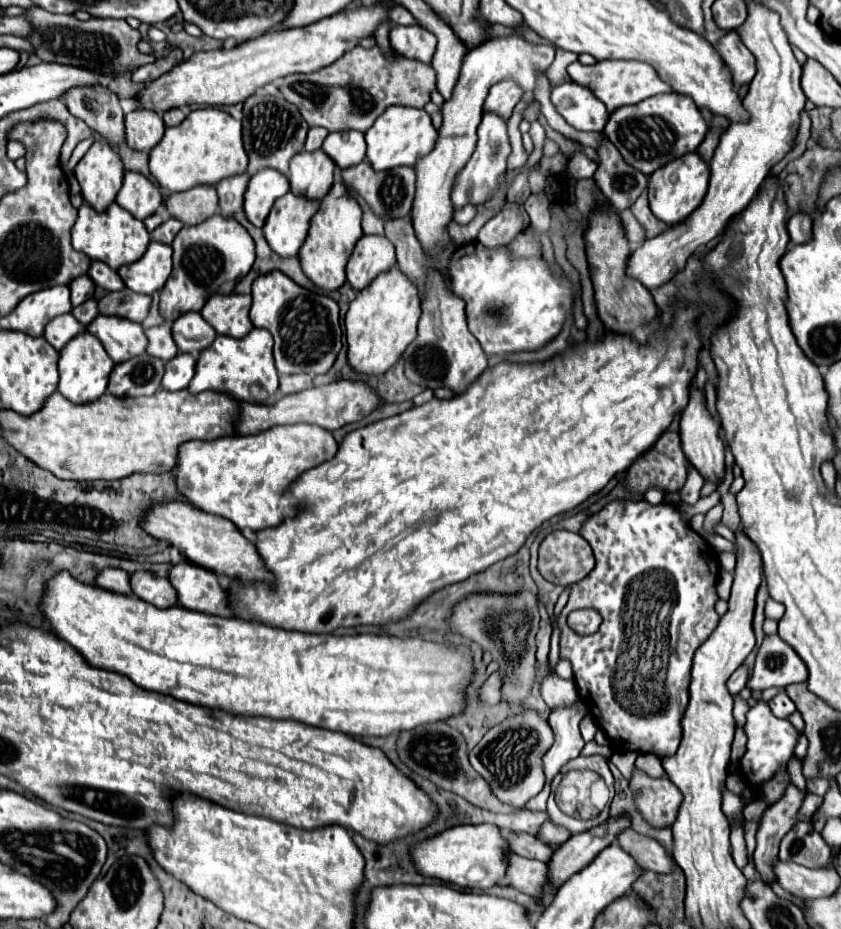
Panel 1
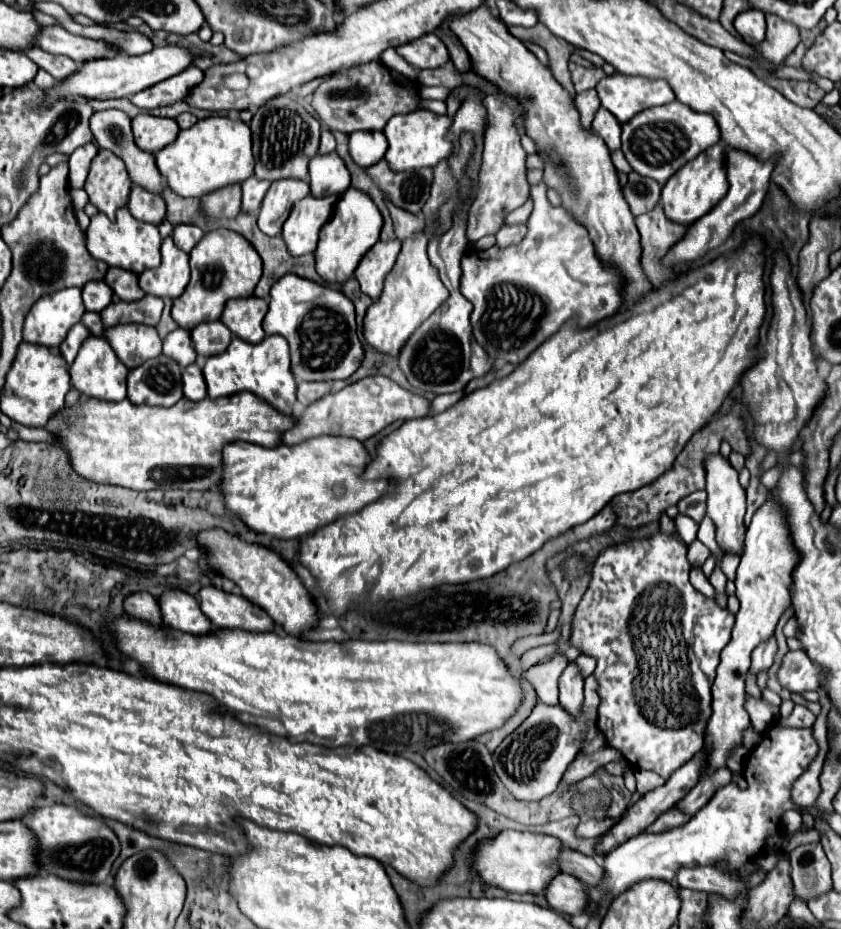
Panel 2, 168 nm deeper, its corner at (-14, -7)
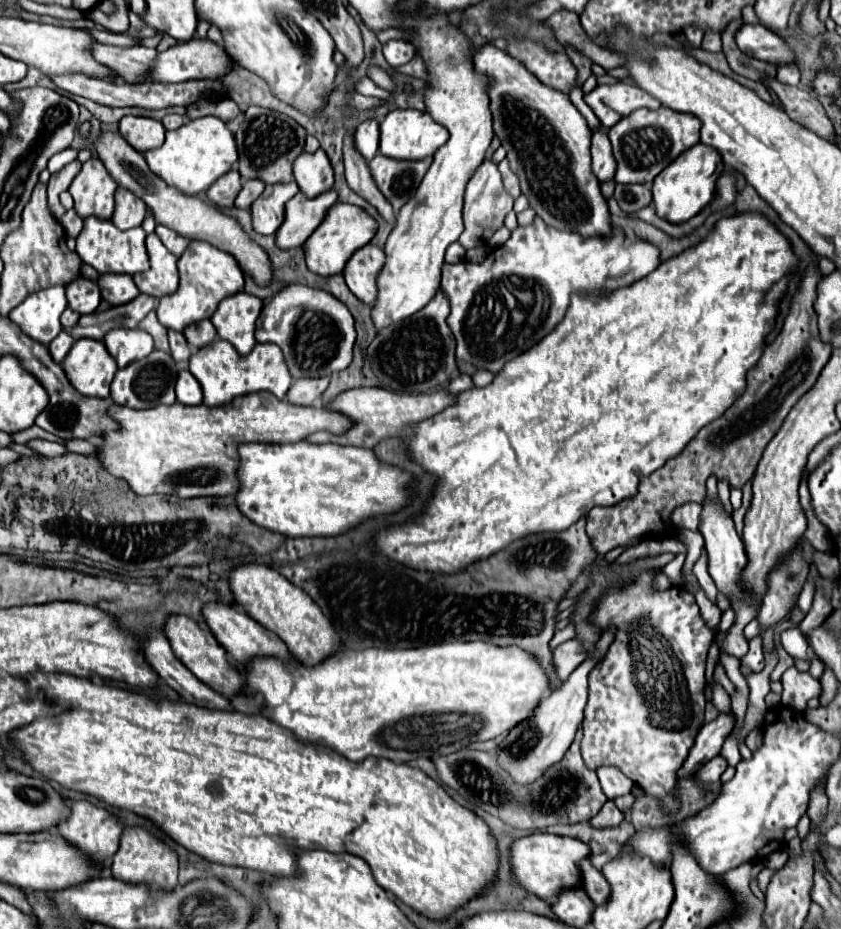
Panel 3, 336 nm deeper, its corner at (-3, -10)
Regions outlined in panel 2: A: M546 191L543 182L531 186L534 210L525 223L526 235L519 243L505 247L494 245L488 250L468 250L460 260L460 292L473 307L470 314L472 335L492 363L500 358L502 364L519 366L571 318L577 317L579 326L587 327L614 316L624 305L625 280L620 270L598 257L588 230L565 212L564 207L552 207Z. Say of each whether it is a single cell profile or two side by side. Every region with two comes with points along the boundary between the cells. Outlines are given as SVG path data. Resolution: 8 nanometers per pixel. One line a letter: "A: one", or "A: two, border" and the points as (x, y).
A: one

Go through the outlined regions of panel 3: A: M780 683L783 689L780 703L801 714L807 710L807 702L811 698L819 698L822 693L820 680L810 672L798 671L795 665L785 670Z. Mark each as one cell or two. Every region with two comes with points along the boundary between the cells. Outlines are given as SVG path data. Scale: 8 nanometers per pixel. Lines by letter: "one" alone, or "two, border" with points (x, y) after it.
A: one

